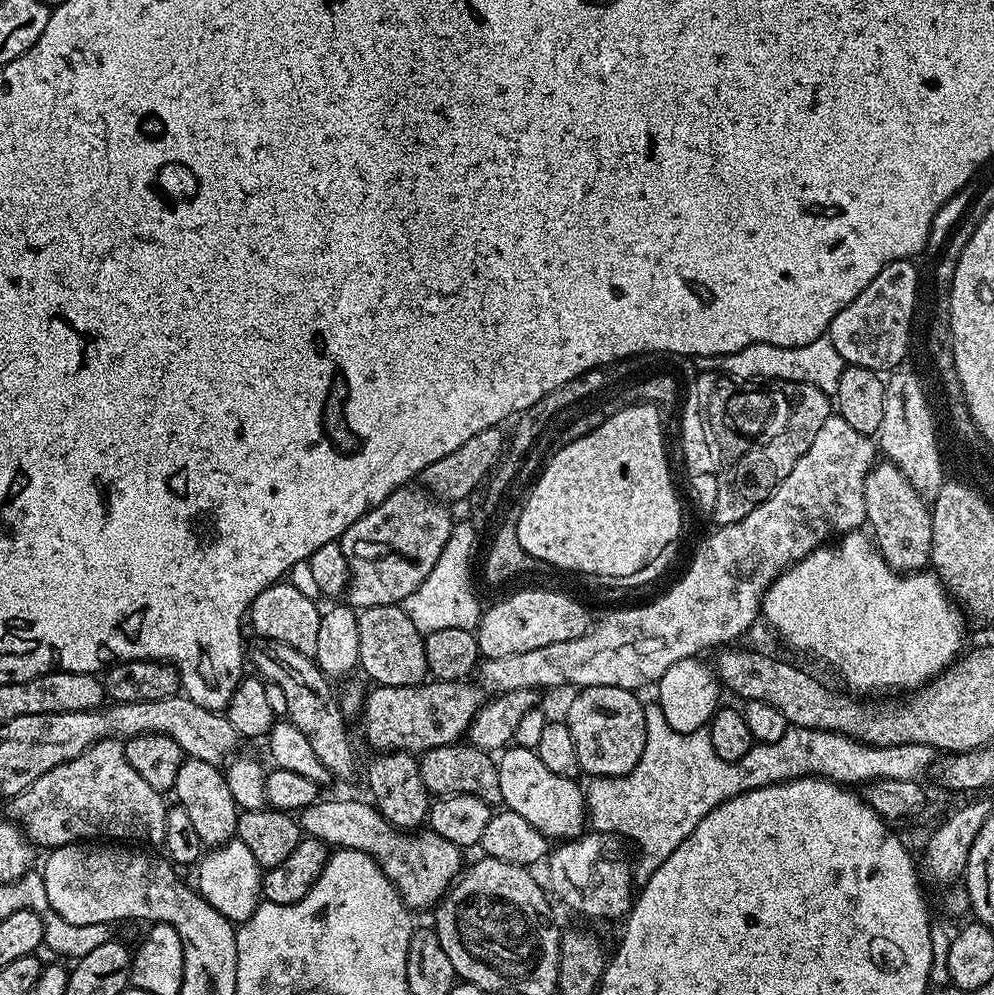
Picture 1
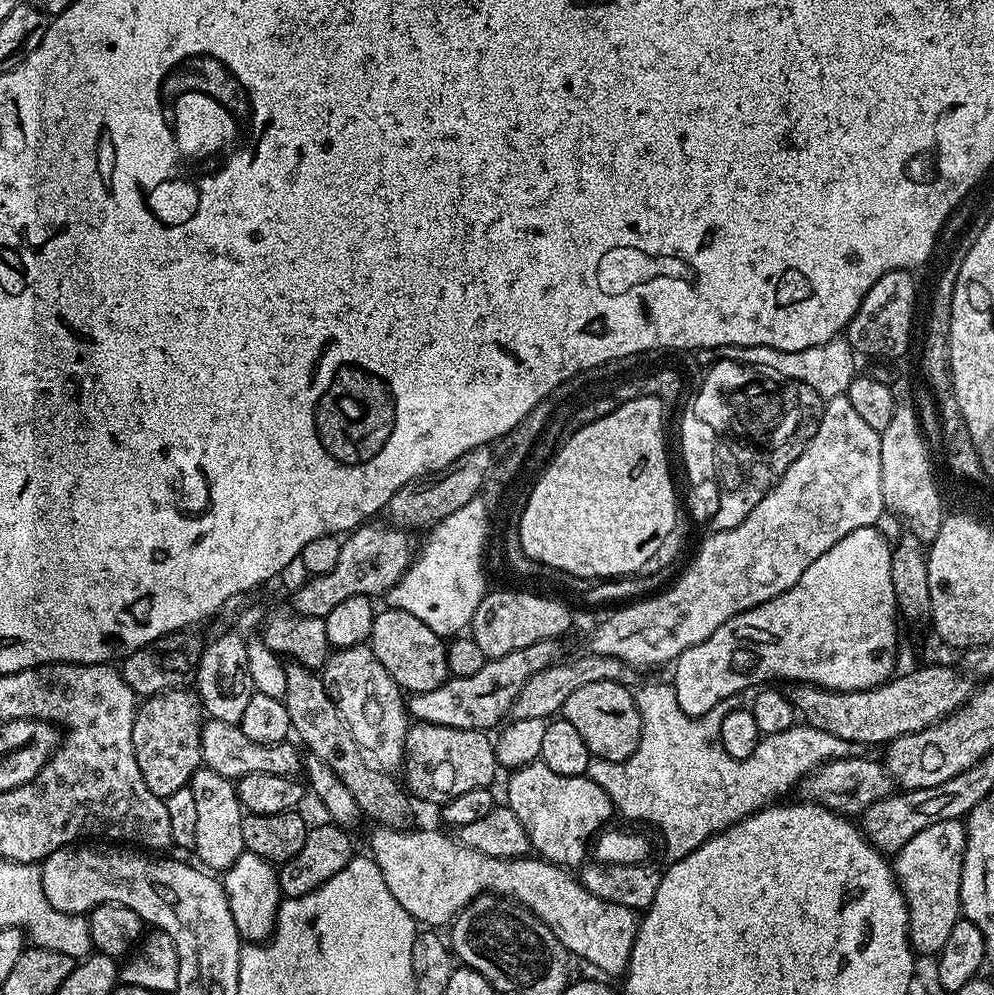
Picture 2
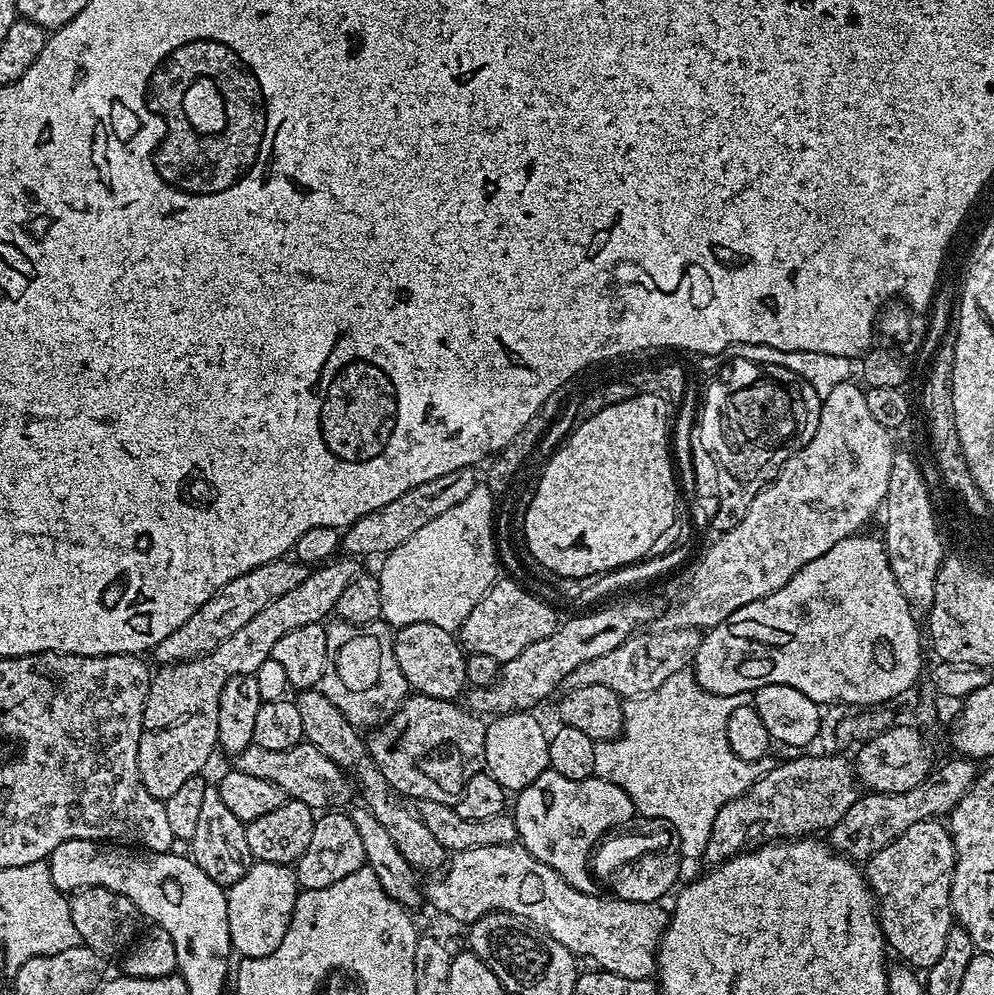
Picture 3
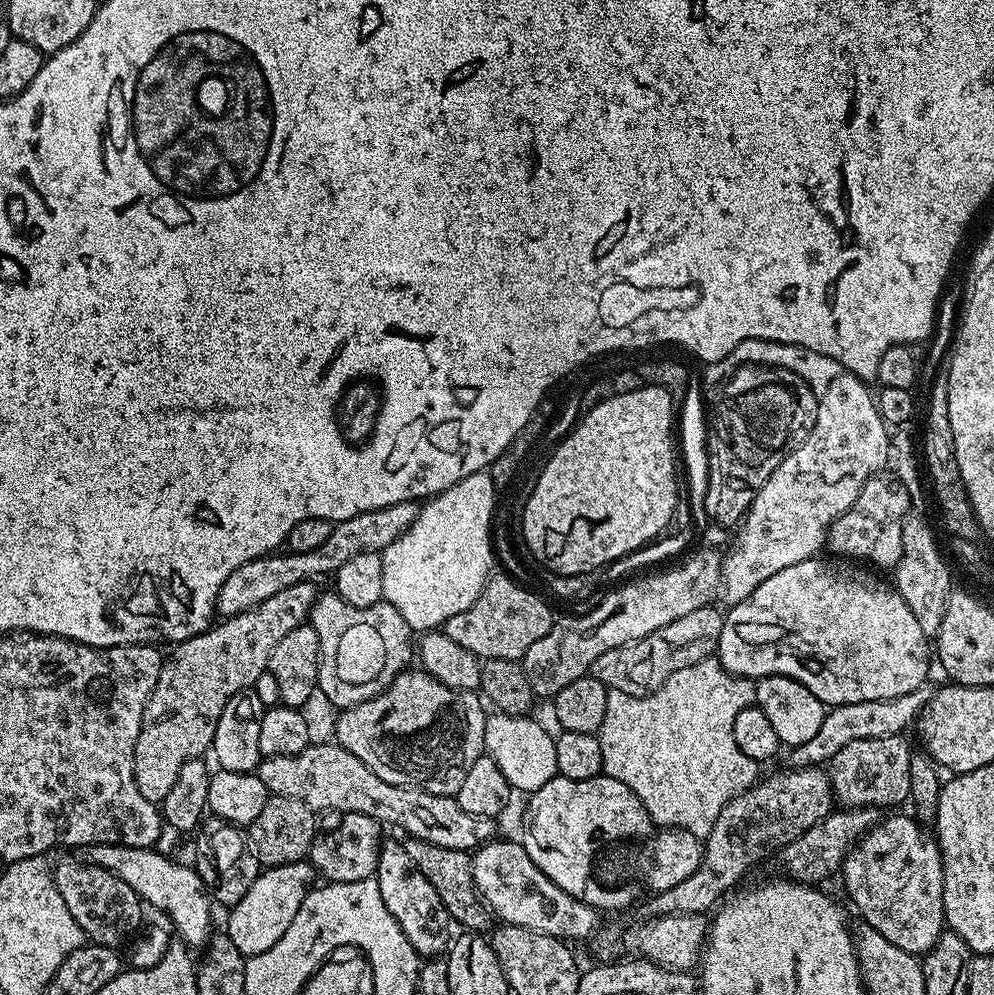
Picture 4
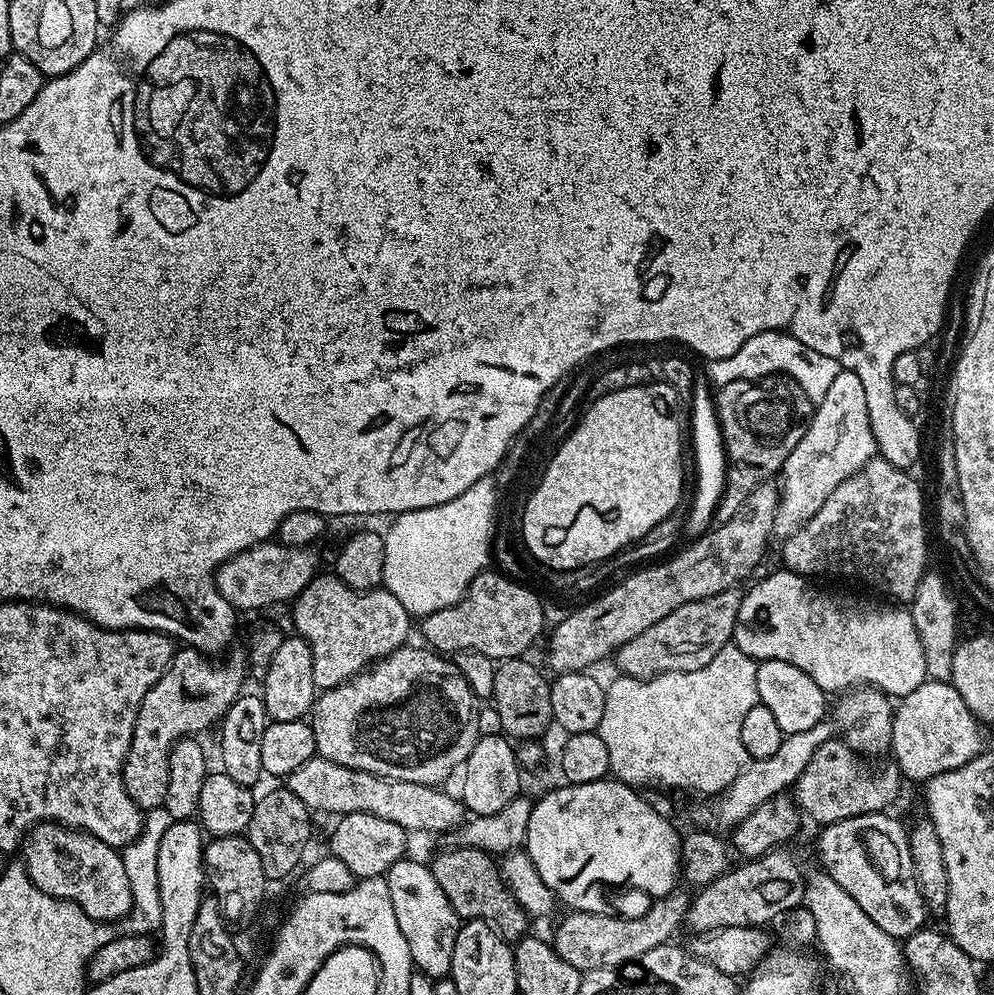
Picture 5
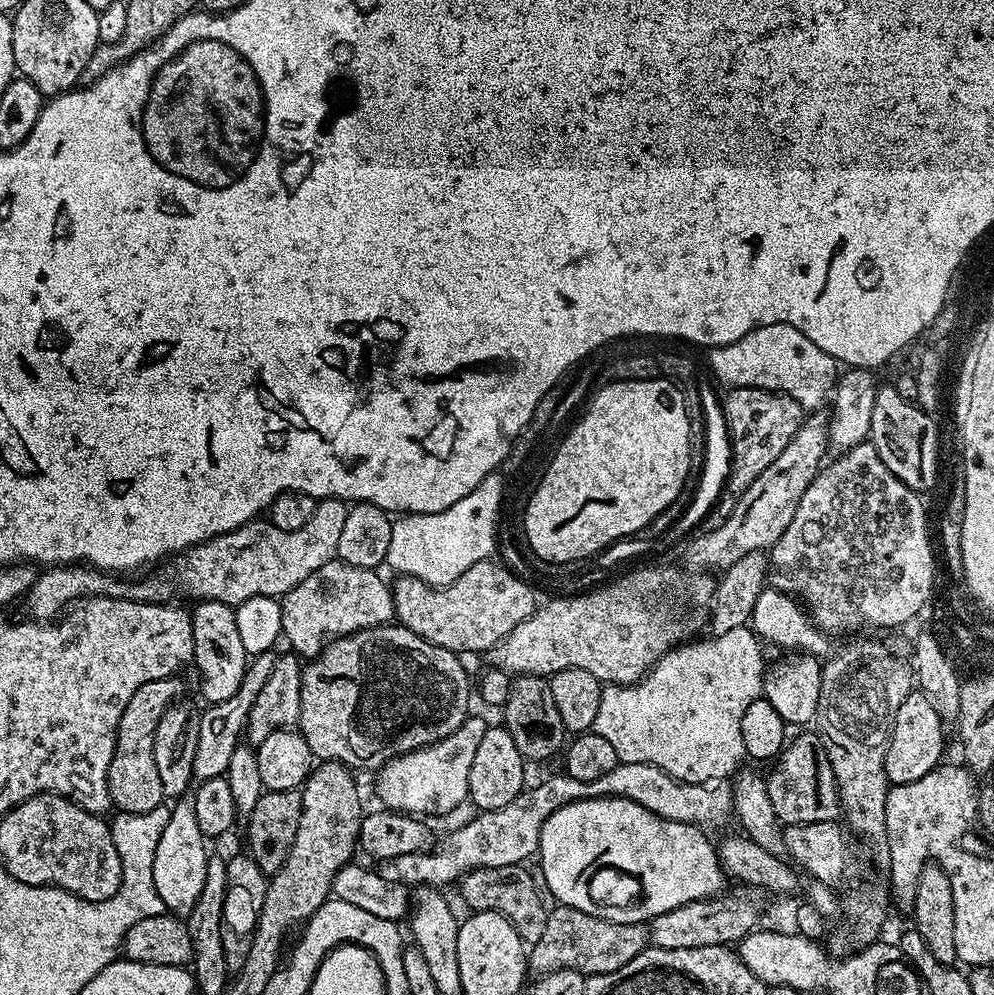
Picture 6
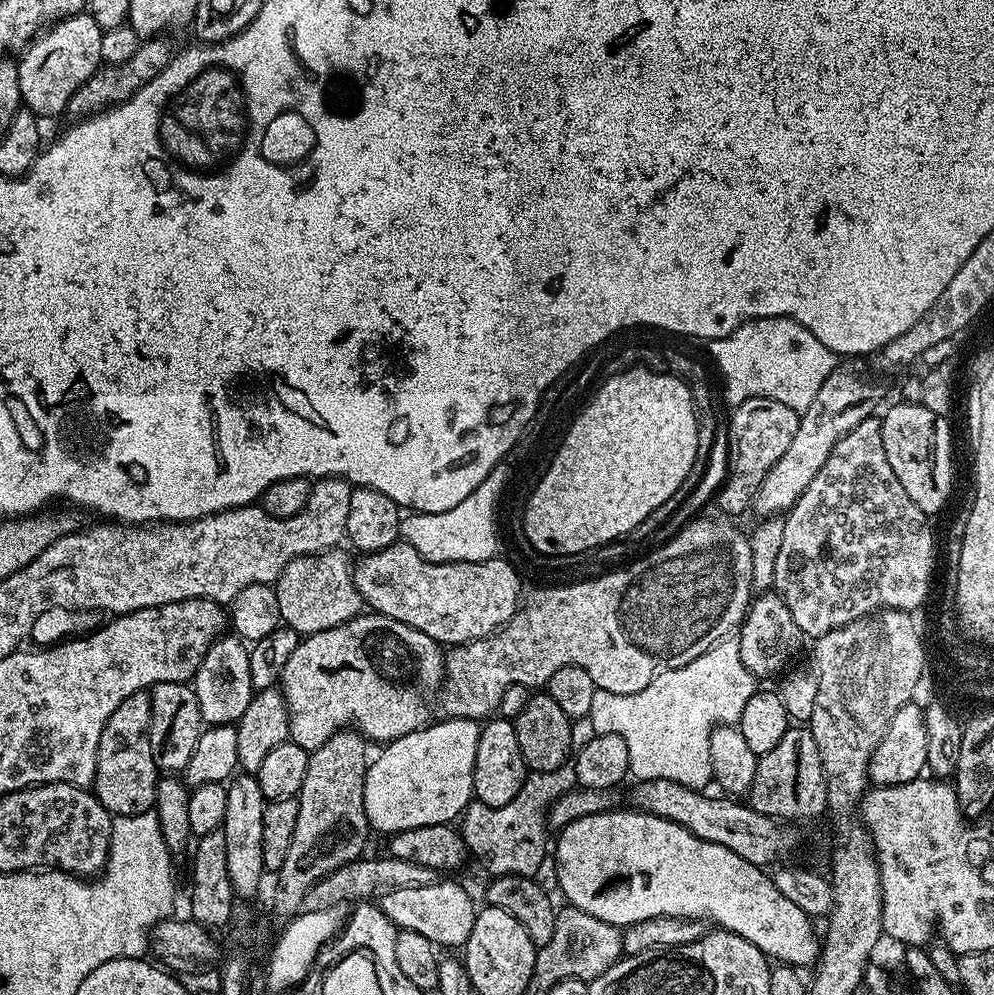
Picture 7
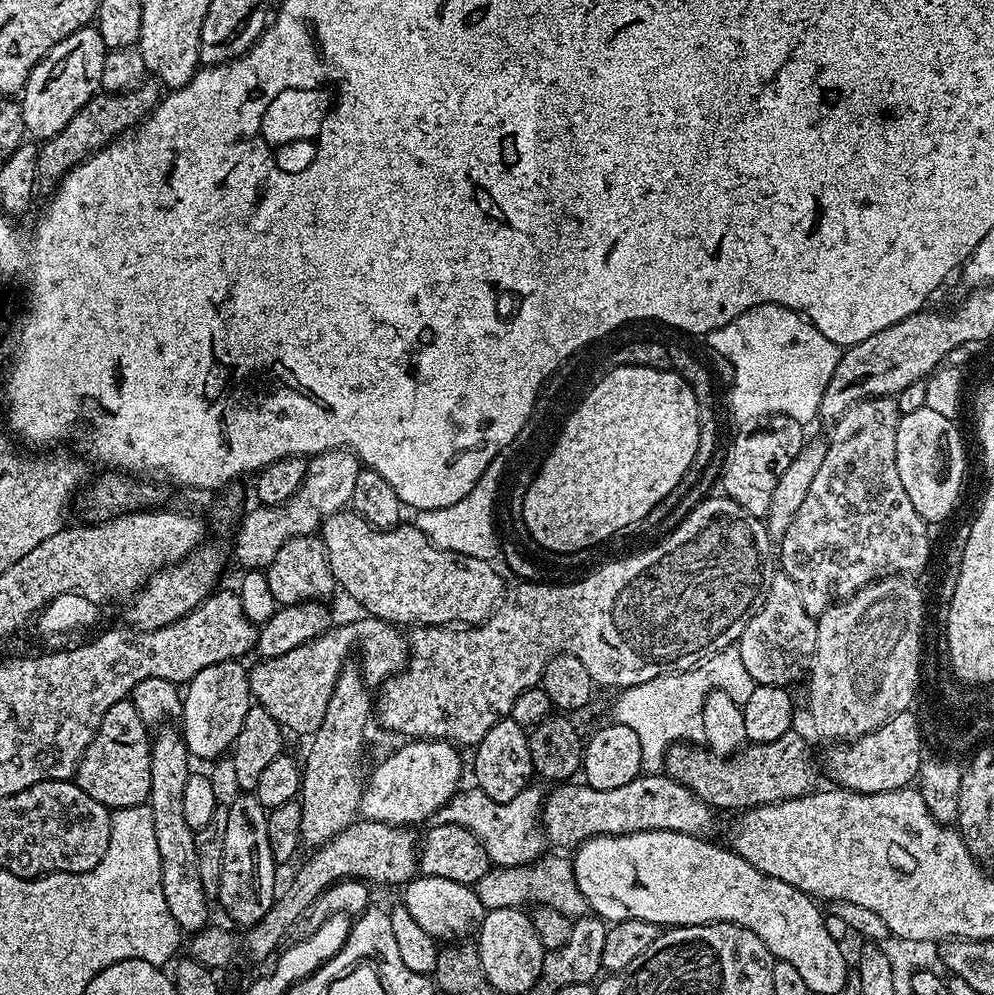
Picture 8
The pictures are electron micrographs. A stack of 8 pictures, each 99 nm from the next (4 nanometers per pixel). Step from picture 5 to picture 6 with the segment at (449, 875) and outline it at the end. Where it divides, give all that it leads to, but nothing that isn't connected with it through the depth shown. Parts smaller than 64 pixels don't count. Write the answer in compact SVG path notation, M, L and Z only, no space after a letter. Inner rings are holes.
M524 864L479 868L461 876L458 889L460 888L460 896L469 904L472 912L502 914L514 926L514 930L518 930L525 945L530 946L538 942L538 938L542 938L543 932L546 931L549 909L544 908L545 897L542 895L542 888L537 877L535 875L532 877L526 869ZM540 892L542 897L540 897Z

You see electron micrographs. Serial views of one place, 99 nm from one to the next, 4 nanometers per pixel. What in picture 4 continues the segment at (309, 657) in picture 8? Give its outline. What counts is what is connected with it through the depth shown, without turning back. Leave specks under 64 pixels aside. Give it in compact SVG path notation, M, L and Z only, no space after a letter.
M405 670L399 672L394 678L394 682L390 682L390 686L382 694L378 694L374 698L370 698L361 704L356 704L352 708L343 709L343 711L337 715L340 717L336 720L336 736L334 736L335 743L339 744L340 747L345 748L346 750L350 750L350 754L354 754L354 758L358 758L366 766L370 766L370 770L374 770L374 774L378 774L378 778L382 778L382 782L390 782L394 786L421 788L423 792L429 792L435 796L455 796L457 790L462 786L462 781L466 779L466 770L470 770L470 766L474 766L474 762L485 751L485 705L482 703L481 697L477 695L476 692L460 692L457 688L451 688L442 682L438 682L429 672L423 670L415 670L416 672L412 671L413 670Z

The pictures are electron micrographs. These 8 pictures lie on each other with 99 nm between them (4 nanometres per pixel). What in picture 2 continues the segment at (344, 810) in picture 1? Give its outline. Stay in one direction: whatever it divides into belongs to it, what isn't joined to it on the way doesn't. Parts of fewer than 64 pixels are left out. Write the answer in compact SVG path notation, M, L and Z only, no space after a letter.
M383 826L373 829L372 837L368 840L372 847L370 855L382 870L382 878L386 878L390 894L398 898L398 906L402 906L402 910L406 910L406 914L410 914L417 925L427 926L432 930L443 929L443 924L444 927L451 925L456 915L479 896L502 896L530 909L575 959L577 956L578 959L593 964L598 971L605 972L600 973L605 977L619 977L627 973L630 954L634 950L634 942L640 929L637 909L618 906L618 902L606 902L606 898L590 894L590 890L586 890L586 886L569 869L532 854L518 858L490 858L478 850L470 850L470 846L461 844L459 839L452 837L451 840L444 832L412 832L413 830Z

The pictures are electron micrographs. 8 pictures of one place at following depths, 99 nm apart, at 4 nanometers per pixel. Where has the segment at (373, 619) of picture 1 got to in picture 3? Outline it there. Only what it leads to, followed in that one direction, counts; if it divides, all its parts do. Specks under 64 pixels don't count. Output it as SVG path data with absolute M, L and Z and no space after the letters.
M414 622L395 633L394 654L409 689L421 696L456 700L459 692L468 684L468 662L465 649L453 633L442 626L430 626L430 622Z

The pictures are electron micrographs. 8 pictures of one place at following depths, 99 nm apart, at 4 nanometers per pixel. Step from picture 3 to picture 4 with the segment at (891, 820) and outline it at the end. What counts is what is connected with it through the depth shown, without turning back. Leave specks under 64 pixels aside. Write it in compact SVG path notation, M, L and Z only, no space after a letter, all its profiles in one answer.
M844 808L834 810L826 818L822 818L810 830L806 830L794 842L775 853L774 861L781 868L783 875L789 880L797 880L799 884L819 885L819 880L841 871L844 860L853 846L866 835L871 828L876 827L882 812L878 808Z

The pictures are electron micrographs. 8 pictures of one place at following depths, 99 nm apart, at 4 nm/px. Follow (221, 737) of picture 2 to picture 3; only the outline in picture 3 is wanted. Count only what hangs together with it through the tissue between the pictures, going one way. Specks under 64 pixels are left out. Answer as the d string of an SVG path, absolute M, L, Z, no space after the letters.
M301 742L290 746L290 750L265 750L263 746L252 743L246 746L246 750L235 753L234 760L235 771L262 778L281 788L287 799L302 802L314 810L340 810L353 803L354 784L345 769L326 758L326 754L322 754L322 750L313 744Z

